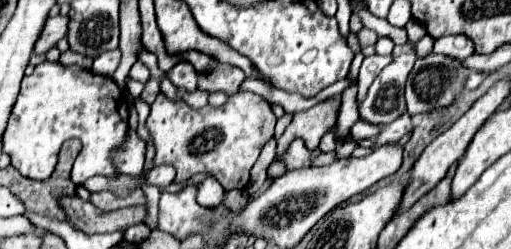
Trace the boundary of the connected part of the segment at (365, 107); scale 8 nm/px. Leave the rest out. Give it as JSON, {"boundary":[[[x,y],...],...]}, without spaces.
{"boundary":[[[408,42],[404,46],[396,46],[392,56],[394,56],[394,62],[378,74],[378,78],[368,88],[366,98],[358,102],[360,120],[376,126],[390,124],[392,120],[396,120],[406,112],[402,86],[406,82],[410,66],[414,66],[414,60],[416,60],[414,44]]]}

